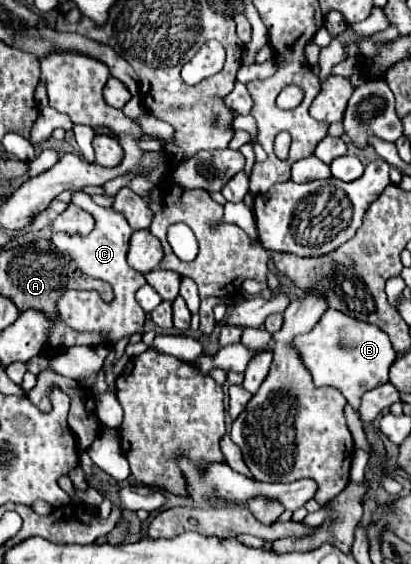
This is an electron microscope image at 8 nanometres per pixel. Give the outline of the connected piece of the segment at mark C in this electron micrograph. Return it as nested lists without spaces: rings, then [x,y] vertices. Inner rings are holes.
[[[81,191],[73,194],[71,202],[90,213],[96,219],[96,227],[88,235],[54,233],[52,241],[60,251],[68,253],[86,275],[108,281],[114,289],[114,301],[104,303],[100,299],[100,295],[94,291],[66,291],[58,301],[58,313],[60,313],[60,319],[68,327],[72,327],[76,331],[100,331],[106,335],[106,339],[108,339],[106,343],[114,345],[124,335],[134,335],[134,333],[142,331],[144,317],[146,317],[146,313],[142,311],[142,307],[134,299],[136,289],[146,285],[146,279],[142,273],[134,271],[126,263],[126,251],[128,251],[128,241],[132,237],[132,227],[128,225],[124,215],[120,215],[114,209],[106,209],[106,207],[96,205],[90,196]],[[84,201],[86,201],[86,205],[84,205]]]

